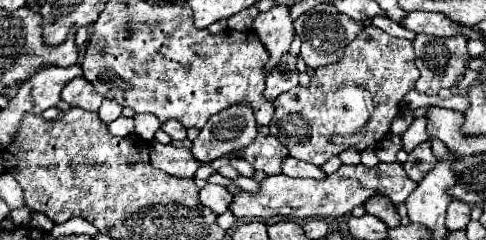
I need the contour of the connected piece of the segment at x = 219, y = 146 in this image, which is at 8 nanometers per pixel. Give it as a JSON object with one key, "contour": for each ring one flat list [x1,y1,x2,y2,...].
{"contour":[[232,105,212,115,192,141,192,155,200,163,236,153,250,145,258,135,258,123,250,105]]}

